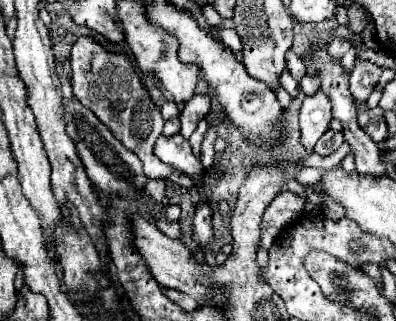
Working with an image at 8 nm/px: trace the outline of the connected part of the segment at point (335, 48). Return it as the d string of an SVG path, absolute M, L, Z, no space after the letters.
M334 38L330 44L328 44L328 52L334 56L334 58L342 58L346 52L348 52L348 48L352 46L352 42L350 40L340 40L340 38Z

